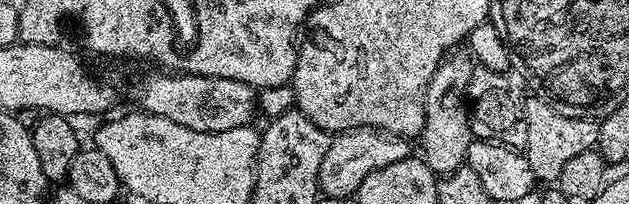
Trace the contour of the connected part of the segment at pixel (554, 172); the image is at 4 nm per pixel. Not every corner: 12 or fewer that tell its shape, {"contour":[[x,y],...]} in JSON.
{"contour":[[538,94],[524,101],[524,151],[535,181],[597,145],[599,121],[568,118]]}

